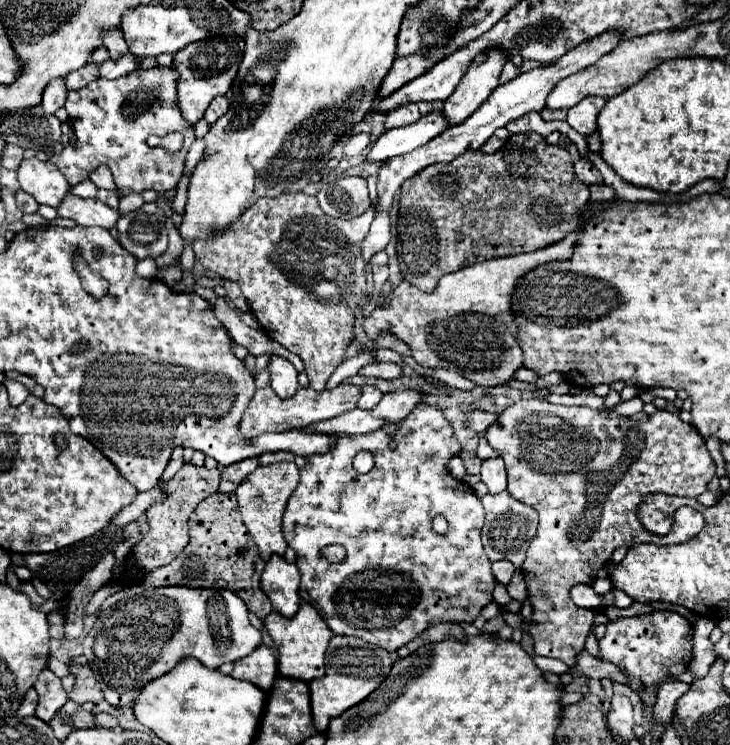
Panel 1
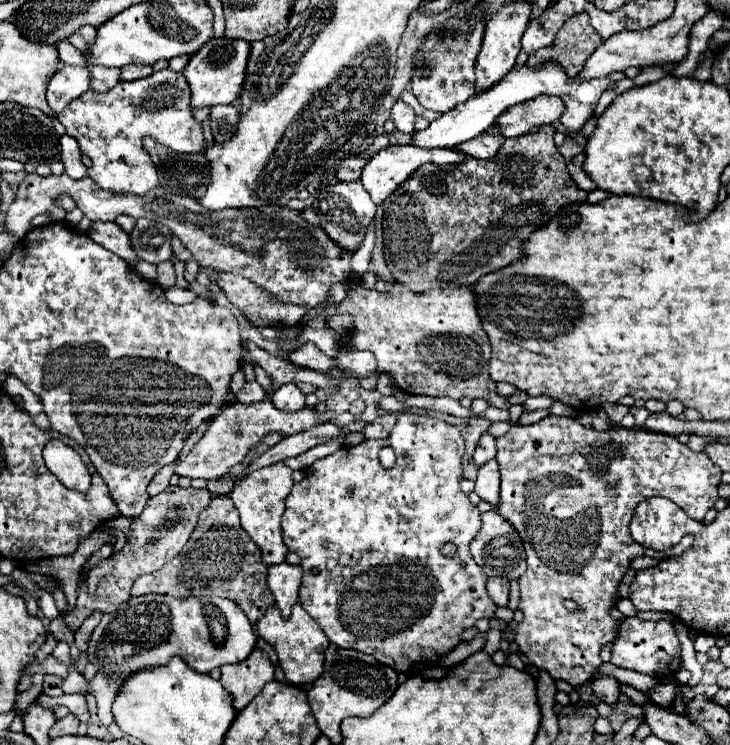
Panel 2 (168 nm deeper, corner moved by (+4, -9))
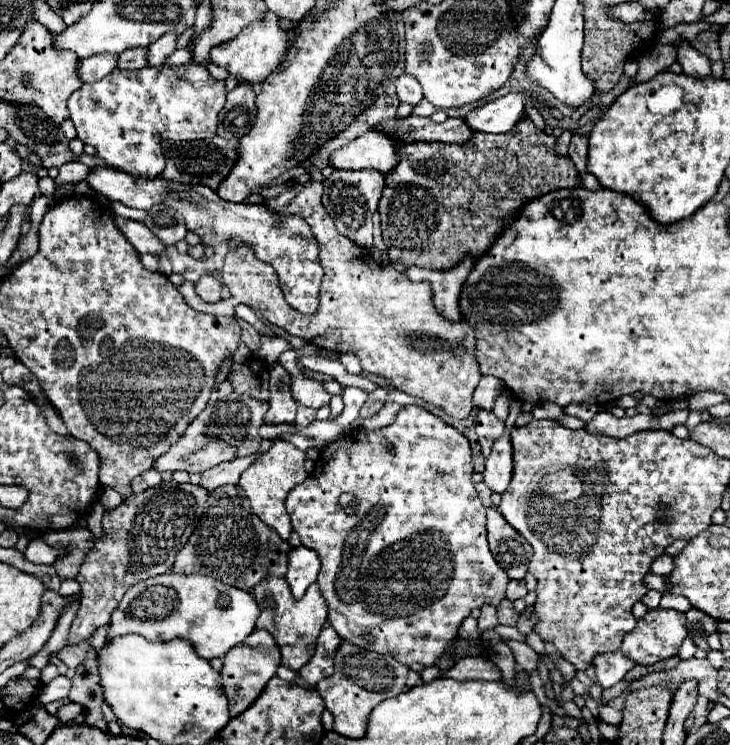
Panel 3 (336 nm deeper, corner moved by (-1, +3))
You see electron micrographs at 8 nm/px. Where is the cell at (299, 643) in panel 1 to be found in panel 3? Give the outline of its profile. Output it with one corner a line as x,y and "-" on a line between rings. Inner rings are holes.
270,578
262,580
258,588
254,588
254,600
260,606
260,618
256,622
256,628
268,630
280,652
282,652
282,664
294,672
298,672
314,654
316,638
326,622
326,602
322,600
322,594
318,592
318,586
312,584
302,600
294,600
290,594
290,586
284,578

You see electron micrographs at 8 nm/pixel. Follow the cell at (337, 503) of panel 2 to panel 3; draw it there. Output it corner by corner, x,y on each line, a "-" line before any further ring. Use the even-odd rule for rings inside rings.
404,406
396,420
388,426
388,432
370,432
362,438
340,438
334,440
332,444
328,444
318,458
318,466
320,470
314,470
302,484
298,484
296,488
290,490
288,498
286,498
286,510
292,518
292,526
294,532
300,536
302,546
312,548
314,552
318,552
322,568
318,572
318,588
322,592
322,598
328,604
328,620
334,626
334,630
340,634
342,640
348,640
350,644
356,644
358,648
366,648
366,650
374,650
378,654
388,654
394,656
398,662
402,664
424,664
424,666
432,666
436,664
436,660
446,652
446,648
456,640
458,636
458,628
462,624
462,620
474,610
474,608
482,608
486,604
490,606
498,606
504,598
506,592
506,584
508,584
508,576
506,572
502,572
502,568
498,568
490,548
488,548
488,540
486,540
486,508
480,502
476,490
474,490
474,482
472,482
472,458
470,458
470,442
468,438
456,430
454,426
446,424
442,418
434,416
432,412
428,412
422,406
-
396,442
396,454
388,452
388,444
-
342,494
352,494
358,504
354,508
352,514
346,512
346,508
342,508
340,504
340,496
-
366,634
372,636
372,640
364,638

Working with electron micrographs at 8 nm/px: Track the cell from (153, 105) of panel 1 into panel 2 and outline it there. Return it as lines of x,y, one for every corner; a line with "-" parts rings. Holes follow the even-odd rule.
169,68
141,80
119,82
103,94
89,90
61,110
57,120
79,142
81,152
91,158
87,174
101,188
113,192
143,196
157,188
157,168
141,144
145,136
153,136
175,152
205,152
213,146
205,142
203,126
195,120
193,108
189,108
189,84
185,76

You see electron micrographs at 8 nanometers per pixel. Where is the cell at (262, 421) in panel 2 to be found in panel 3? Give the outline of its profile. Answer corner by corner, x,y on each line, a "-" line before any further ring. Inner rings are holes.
232,392
228,398
216,400
202,414
198,414
194,422
186,428
182,438
176,444
172,444
170,450
154,462
154,468
162,472
176,472
176,470
204,472
220,462
230,462
240,456
250,456
260,448
258,428
262,426
262,418
266,412
268,412
268,402

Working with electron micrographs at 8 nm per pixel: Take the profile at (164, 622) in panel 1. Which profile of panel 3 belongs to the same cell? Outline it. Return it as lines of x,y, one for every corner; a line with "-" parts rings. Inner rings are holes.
168,572
138,582
124,594
118,608
112,612
106,640
126,636
130,632
148,640
160,638
164,642
182,638
194,646
200,658
212,660
222,658
230,648
242,644
254,632
258,614
260,610
252,594
244,590
230,588
212,576

